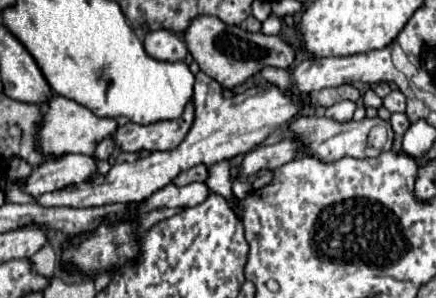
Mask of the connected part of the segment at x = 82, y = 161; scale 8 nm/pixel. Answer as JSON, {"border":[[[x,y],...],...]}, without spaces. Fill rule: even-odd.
{"border":[[[65,155],[61,159],[41,163],[37,169],[33,169],[31,177],[23,181],[21,187],[37,199],[43,193],[69,187],[69,183],[85,183],[85,179],[93,179],[93,175],[97,175],[97,161],[93,157]]]}

